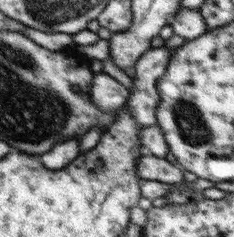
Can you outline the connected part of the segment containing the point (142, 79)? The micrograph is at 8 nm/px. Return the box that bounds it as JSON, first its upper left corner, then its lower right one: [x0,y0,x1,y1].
[125,43,174,127]

